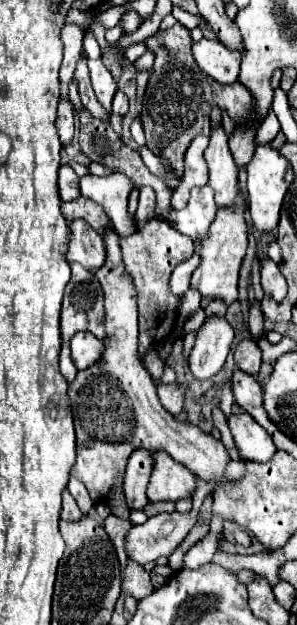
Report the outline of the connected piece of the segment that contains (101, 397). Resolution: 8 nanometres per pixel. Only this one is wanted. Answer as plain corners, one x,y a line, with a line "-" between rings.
110,228
110,236
104,238
106,264
94,272
104,290
106,308
106,340
102,356
96,364
80,370
74,382
68,386
72,400
74,428
76,428
76,464
70,474
82,480
94,502
108,502
108,492
116,484
116,478
124,476
130,454
138,448
152,452
164,450
174,460
190,468
200,480
222,486
224,472
230,462
230,454
222,440
202,432
194,424
178,424
170,416
156,396
156,382
148,374
144,362
138,356
138,308
132,280
126,276
122,264
122,252
118,234

